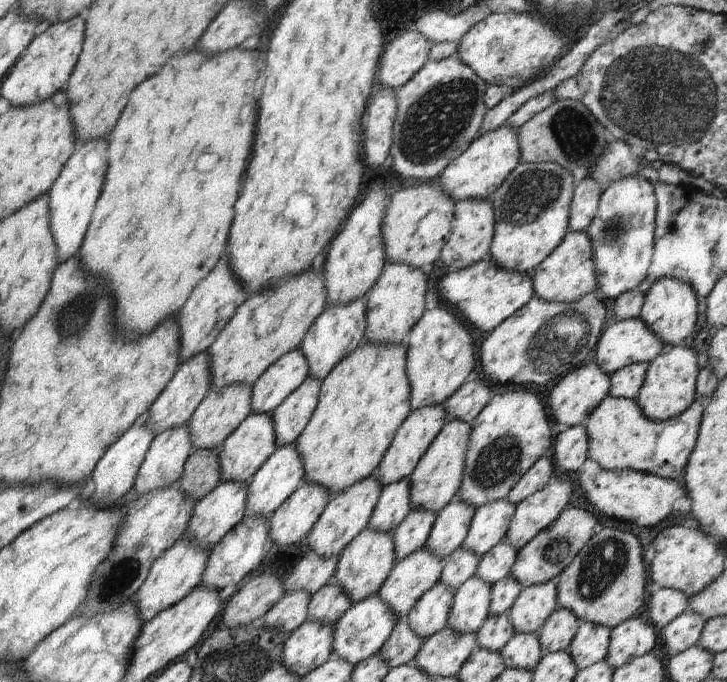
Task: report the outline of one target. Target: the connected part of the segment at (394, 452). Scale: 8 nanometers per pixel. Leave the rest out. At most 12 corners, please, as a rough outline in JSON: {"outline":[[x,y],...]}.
{"outline":[[443,404],[411,410],[371,477],[410,477],[446,423]]}

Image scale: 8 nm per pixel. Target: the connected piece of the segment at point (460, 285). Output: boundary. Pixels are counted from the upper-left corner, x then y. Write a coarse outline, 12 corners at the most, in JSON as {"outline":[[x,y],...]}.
{"outline":[[491,258],[442,276],[437,294],[482,332],[535,297],[531,273]]}

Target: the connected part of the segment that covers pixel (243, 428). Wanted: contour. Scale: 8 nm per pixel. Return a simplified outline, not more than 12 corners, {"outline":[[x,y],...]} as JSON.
{"outline":[[270,414],[221,444],[221,481],[248,483],[278,448]]}

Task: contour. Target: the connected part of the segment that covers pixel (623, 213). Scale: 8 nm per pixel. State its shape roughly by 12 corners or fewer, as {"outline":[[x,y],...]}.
{"outline":[[641,172],[604,187],[592,242],[605,301],[646,279],[655,184]]}

